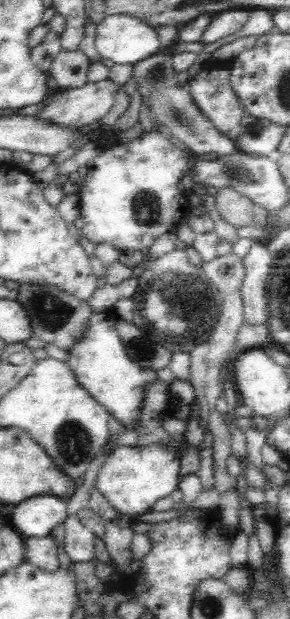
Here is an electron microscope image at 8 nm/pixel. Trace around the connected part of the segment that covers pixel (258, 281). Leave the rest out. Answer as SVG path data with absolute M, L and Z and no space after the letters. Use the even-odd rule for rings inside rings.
M253 240L249 253L242 259L243 268L245 268L245 275L242 281L242 300L243 313L242 324L249 324L249 326L263 325L268 320L268 281L272 272L274 261L267 252L266 242L258 242Z

